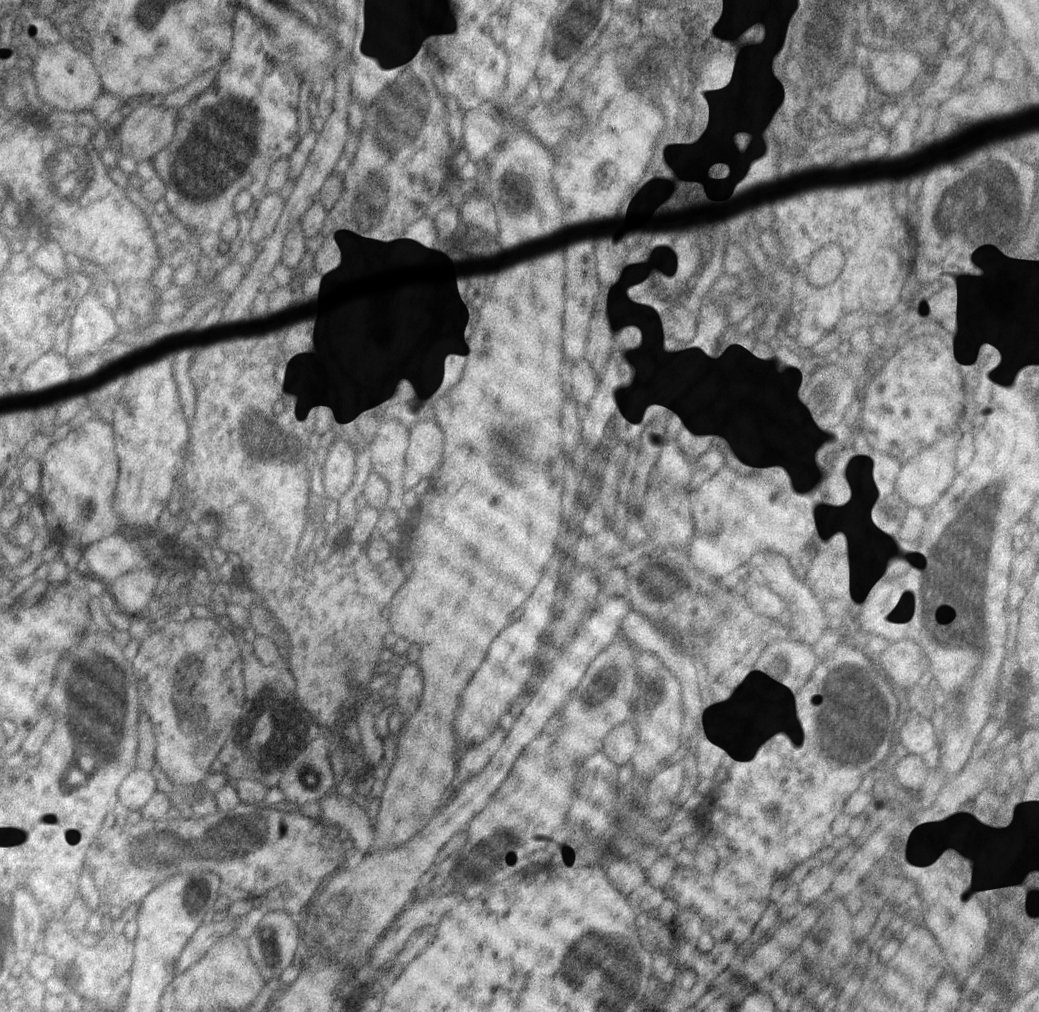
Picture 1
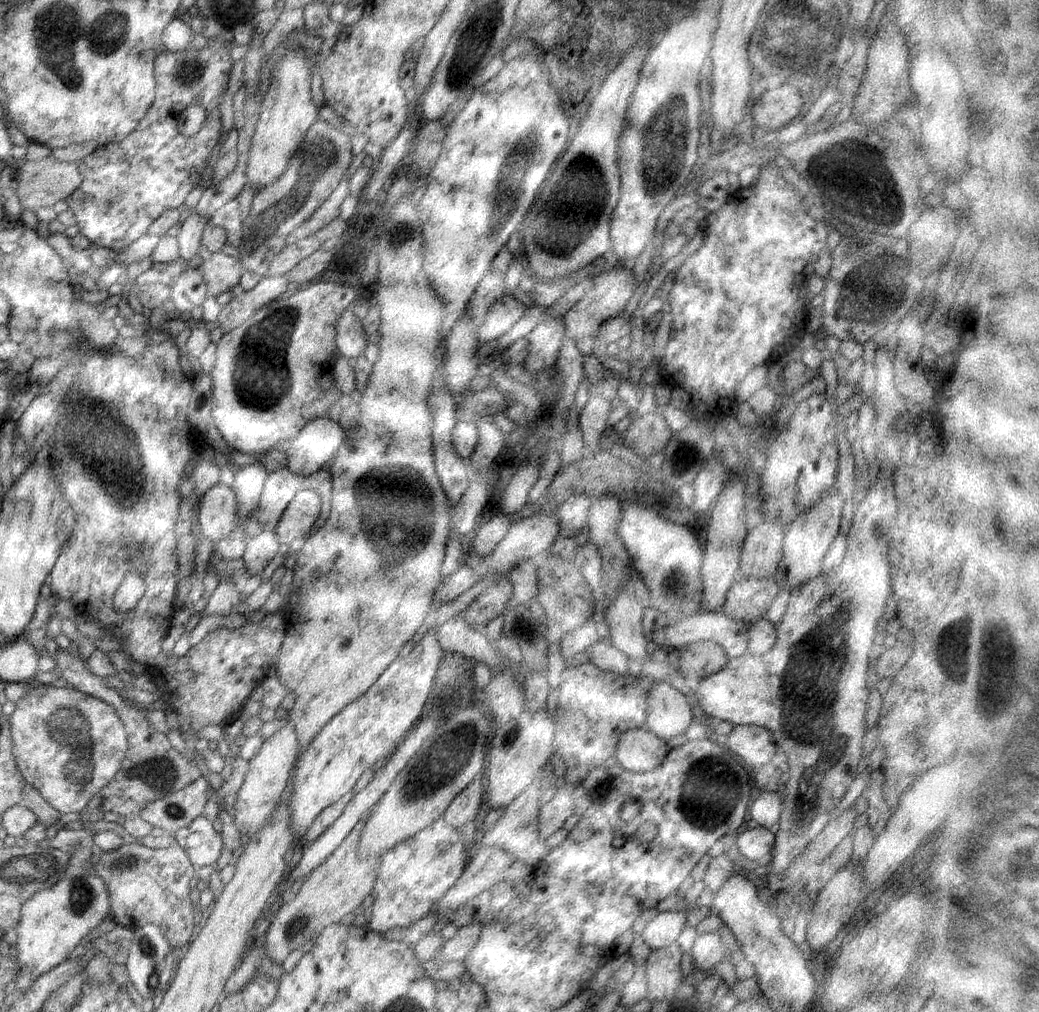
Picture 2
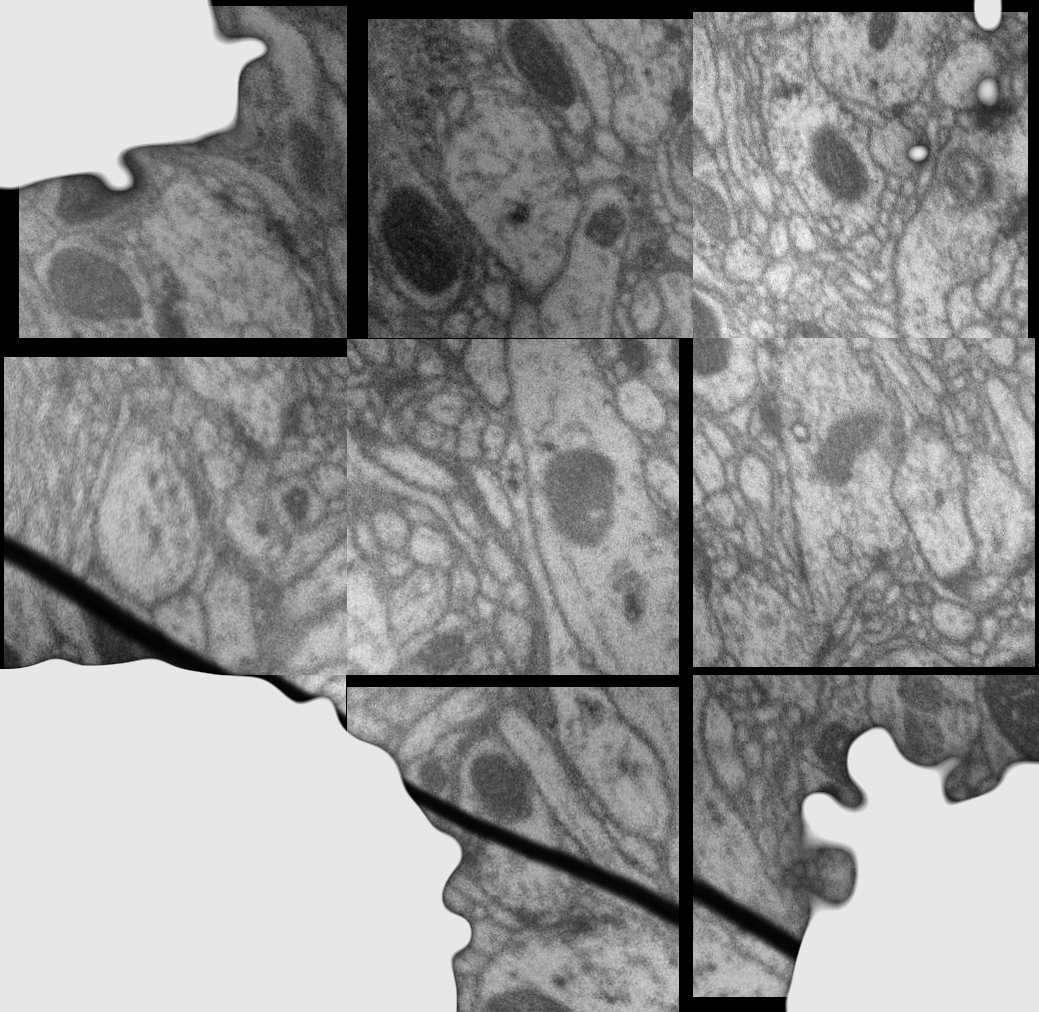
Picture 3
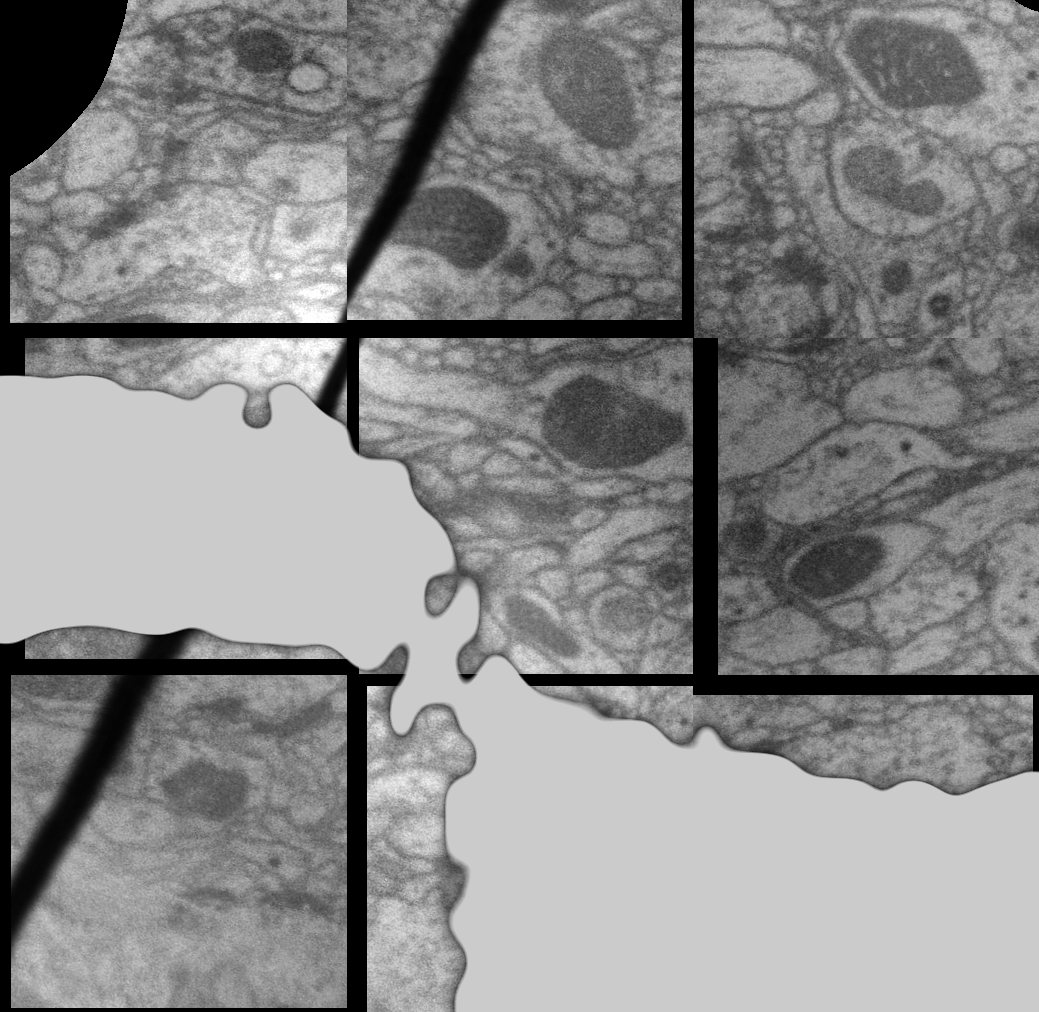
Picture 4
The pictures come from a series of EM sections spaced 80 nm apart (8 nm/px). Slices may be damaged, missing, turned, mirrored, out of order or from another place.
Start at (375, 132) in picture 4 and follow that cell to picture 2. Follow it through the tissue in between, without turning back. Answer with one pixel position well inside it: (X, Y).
(188, 239)

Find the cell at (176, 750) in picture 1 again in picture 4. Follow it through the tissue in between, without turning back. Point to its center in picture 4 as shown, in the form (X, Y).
(896, 179)

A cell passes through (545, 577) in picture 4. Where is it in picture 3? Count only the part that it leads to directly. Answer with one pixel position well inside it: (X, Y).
(393, 529)

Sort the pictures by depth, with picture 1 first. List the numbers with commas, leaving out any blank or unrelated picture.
1, 3, 2, 4

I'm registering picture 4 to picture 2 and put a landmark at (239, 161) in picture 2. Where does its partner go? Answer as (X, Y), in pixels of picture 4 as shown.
(336, 146)

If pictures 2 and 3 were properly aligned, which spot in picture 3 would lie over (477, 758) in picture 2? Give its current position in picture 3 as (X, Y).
(466, 796)

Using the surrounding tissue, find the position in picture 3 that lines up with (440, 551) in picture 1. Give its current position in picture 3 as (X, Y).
(660, 578)

